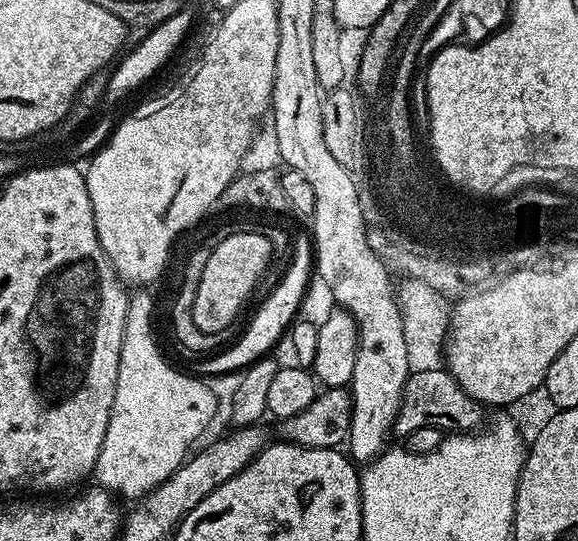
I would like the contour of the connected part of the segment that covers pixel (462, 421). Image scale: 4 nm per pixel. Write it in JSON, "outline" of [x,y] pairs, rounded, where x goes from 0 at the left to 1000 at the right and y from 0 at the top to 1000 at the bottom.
{"outline":[[[765,682],[740,684],[709,693],[701,708],[687,778],[680,782],[680,799],[702,802],[739,787],[761,791],[770,802],[815,799],[834,789],[832,762],[834,749],[798,719],[779,688]]]}

